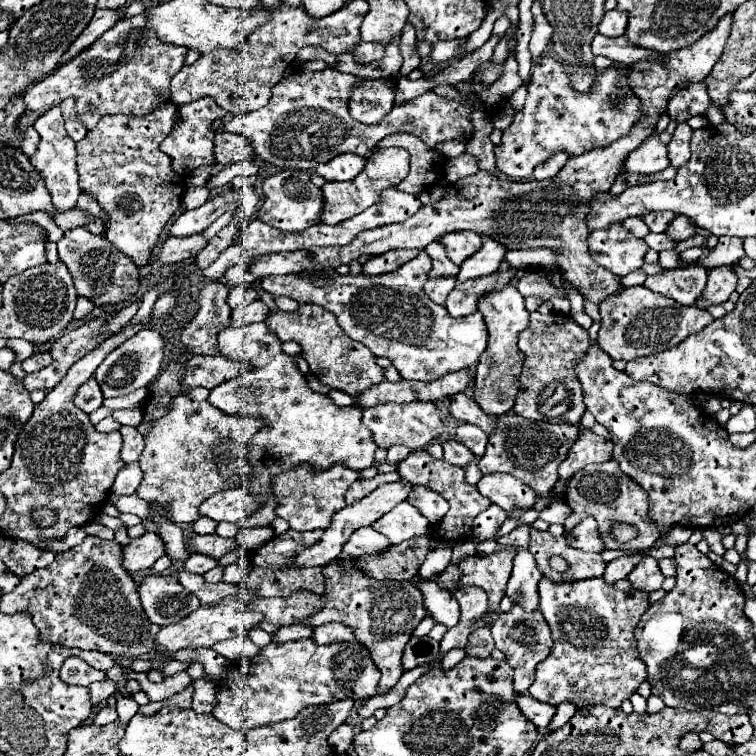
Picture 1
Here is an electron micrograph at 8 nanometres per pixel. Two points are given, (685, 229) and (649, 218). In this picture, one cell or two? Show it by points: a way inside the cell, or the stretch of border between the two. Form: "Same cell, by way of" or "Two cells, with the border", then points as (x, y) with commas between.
Two cells, with the border (665, 233), (665, 230), (668, 228), (668, 225), (673, 221), (673, 218), (675, 218), (675, 214)

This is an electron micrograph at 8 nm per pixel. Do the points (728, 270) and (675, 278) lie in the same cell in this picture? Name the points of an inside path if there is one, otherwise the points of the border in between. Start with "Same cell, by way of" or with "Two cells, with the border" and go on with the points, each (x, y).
Two cells, with the border (695, 306), (695, 304), (697, 304), (699, 300), (703, 298), (704, 291), (706, 290), (709, 270)

